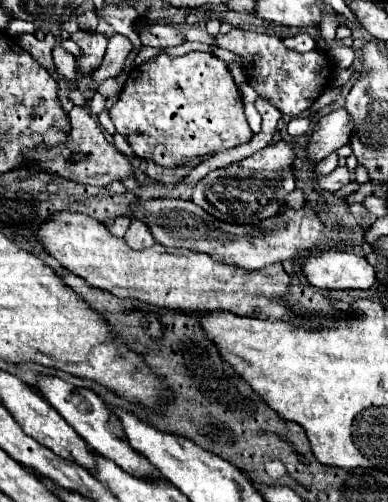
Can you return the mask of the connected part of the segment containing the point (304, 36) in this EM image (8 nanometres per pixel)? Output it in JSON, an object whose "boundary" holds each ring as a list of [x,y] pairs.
{"boundary":[[[298,32],[298,34],[290,36],[290,38],[286,38],[284,44],[286,44],[288,48],[292,48],[292,50],[300,50],[300,52],[316,48],[316,40],[314,40],[308,32]]]}

